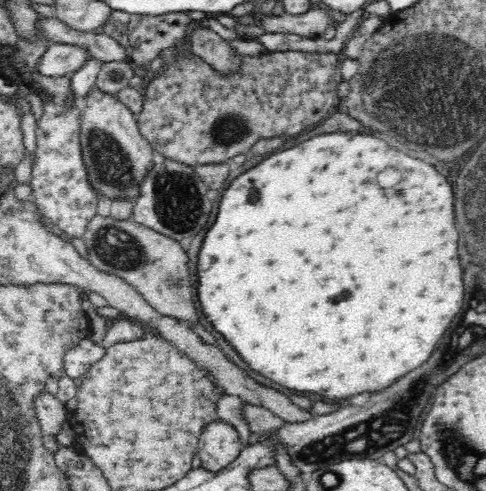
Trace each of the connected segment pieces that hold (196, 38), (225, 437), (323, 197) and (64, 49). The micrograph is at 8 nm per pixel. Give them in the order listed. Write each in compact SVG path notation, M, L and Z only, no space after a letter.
M198 26L189 34L189 50L194 55L202 57L212 67L229 73L237 69L239 63L238 53L230 49L228 42L223 40L216 32L206 26Z
M223 420L206 426L197 444L202 467L208 472L219 472L232 464L242 450L238 438L234 427Z
M320 134L320 136L314 136L302 144L298 144L296 148L290 148L290 150L284 150L284 152L278 152L278 154L272 154L270 158L266 158L264 162L260 162L256 168L250 168L248 172L240 174L238 178L232 180L232 184L228 186L228 190L225 190L220 200L220 206L218 206L218 212L216 212L216 220L214 224L206 230L204 234L204 240L202 240L202 246L198 250L198 258L196 258L196 298L198 298L198 304L200 304L200 310L206 318L206 322L212 326L212 330L216 330L226 342L228 346L240 356L240 360L244 364L248 364L250 370L258 372L260 376L284 386L284 388L290 388L290 390L300 390L300 392L306 392L306 394L318 394L322 398L328 398L328 400L346 400L356 394L362 394L362 392L370 392L370 394L376 394L376 392L382 392L386 387L392 386L394 382L398 382L402 376L406 376L408 372L416 370L426 358L430 358L430 354L434 352L438 340L442 338L442 334L446 332L448 324L452 322L454 314L458 314L460 306L462 306L462 270L460 270L460 264L458 264L458 232L454 228L454 220L452 220L452 190L446 182L444 176L440 176L430 164L438 162L438 158L426 154L426 152L414 152L405 151L406 154L415 157L410 158L394 148L388 148L386 142L378 140L378 138L370 138L370 136L362 136L362 134Z
M51 43L38 69L44 75L63 75L77 71L91 57L89 49L76 44Z

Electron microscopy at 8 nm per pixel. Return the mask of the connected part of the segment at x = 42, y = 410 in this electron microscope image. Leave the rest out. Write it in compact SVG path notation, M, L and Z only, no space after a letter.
M45 389L33 396L33 405L42 434L55 436L62 429L62 424L68 422L70 408Z

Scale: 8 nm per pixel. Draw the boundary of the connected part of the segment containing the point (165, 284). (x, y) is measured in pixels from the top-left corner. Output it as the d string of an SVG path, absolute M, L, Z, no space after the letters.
M100 214L89 219L82 239L88 251L87 258L93 265L126 281L126 284L134 287L138 295L156 312L168 317L174 317L184 324L186 322L198 323L194 300L192 300L194 298L194 287L190 283L189 259L180 242L146 225L142 225L132 218L118 219L118 217L113 217L112 215L101 216Z

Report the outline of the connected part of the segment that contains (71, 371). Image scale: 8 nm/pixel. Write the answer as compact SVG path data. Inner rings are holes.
M90 338L76 341L72 346L63 350L63 374L79 382L85 376L87 368L97 361L105 350L106 348L95 344Z

